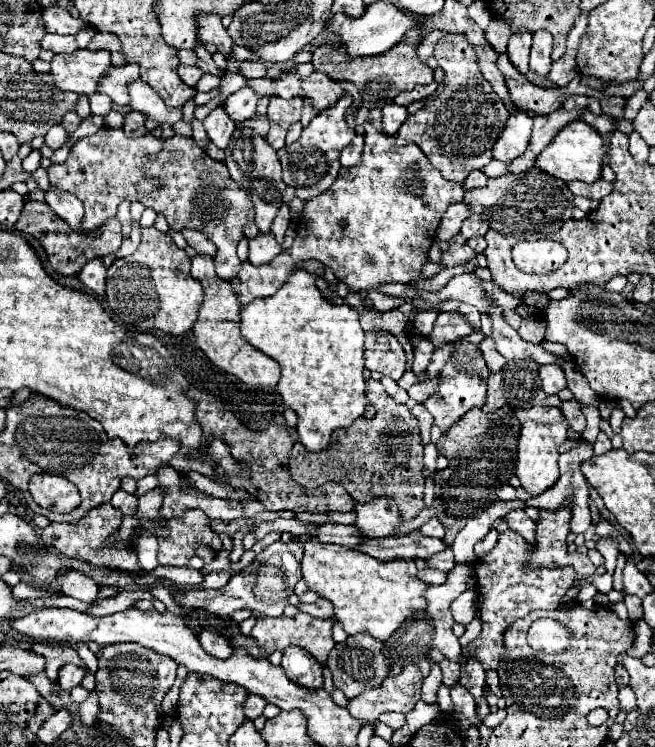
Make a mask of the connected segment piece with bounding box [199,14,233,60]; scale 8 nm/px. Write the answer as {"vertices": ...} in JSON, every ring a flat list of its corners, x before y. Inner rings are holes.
{"vertices":[[211,14,211,16,203,16,199,18,199,40,203,40,203,44,213,42,217,46,217,50,231,60,233,58,233,40,227,32,227,28,221,24,221,18]]}

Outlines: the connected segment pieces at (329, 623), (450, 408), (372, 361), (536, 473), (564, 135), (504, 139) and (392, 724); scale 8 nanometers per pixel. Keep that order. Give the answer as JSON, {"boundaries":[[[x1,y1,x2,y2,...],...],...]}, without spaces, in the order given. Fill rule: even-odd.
{"boundaries":[[[299,612,295,618,287,618,287,616,279,616,279,618,257,618,257,624,253,626,251,636,257,640,257,644,261,648,267,650,267,654,275,652,275,650,285,650,289,646,301,646,307,652,311,652,321,664,327,662,329,652,333,650,335,642,331,636,331,628,333,628,333,620,321,620,321,618,313,618,305,612]],[[463,344,463,348,459,348,459,352,455,352,455,356,451,356,451,360,447,360,447,364,439,372,439,376,441,376,439,390,423,406,433,414,435,424,441,428,441,432,445,432,467,410,471,410,475,406,481,408,485,404,489,370,485,366,485,360,483,360,481,350,475,348,473,344]],[[373,330,365,334,365,368,377,370,393,380,405,374,405,350,391,332]],[[565,416,555,424,539,424,539,422,533,422,533,420,527,420,527,422,521,424,515,474,521,480,521,486,531,496,541,494,543,490,551,488,559,480,557,458,559,458,559,446,567,440,567,430,569,428,567,428,567,418]],[[575,120,573,124,569,124,567,128,563,128,555,138,553,142,541,152,541,156,537,158,537,166,555,176,555,178,561,178,565,182,571,182,571,180,581,180,581,182,595,182,601,178,601,168,603,168,603,158,607,154,607,148,603,144,603,138,601,134,585,124,583,120]],[[523,110,511,114,501,136,493,146,493,158,501,162,511,162,517,156,521,156,531,140,531,132,533,132,533,116,529,116]],[[387,712,387,714,379,716,379,722,387,724,389,728,395,730,395,728,401,728,405,724,405,716,403,714,397,714,397,712]]]}

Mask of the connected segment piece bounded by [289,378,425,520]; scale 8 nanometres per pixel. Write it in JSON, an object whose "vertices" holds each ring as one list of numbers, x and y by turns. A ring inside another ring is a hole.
{"vertices":[[369,378,367,390,365,390,367,402,375,406,373,418,357,418,355,428,339,430,335,432,331,440,331,448,327,452,317,452,303,456,305,462,293,462,295,446,289,456,289,470,295,482,299,482,305,488,319,488,325,482,341,482,345,490,357,500,357,502,373,502,377,498,391,498,399,506,399,514,403,520,413,520,423,510,423,442,419,434,419,420,411,416,411,410,407,404,397,404,383,388,381,382],[353,436,361,438,361,456,359,456,359,444,355,446]]}

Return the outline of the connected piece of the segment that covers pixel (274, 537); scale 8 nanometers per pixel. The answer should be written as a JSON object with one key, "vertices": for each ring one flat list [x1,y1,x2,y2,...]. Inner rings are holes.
{"vertices":[[271,532,271,534,267,534,261,542,255,542,253,552,259,552,259,550,267,548,269,544,273,544,273,542,291,542,291,540,293,540,293,536,291,536,289,532]]}

